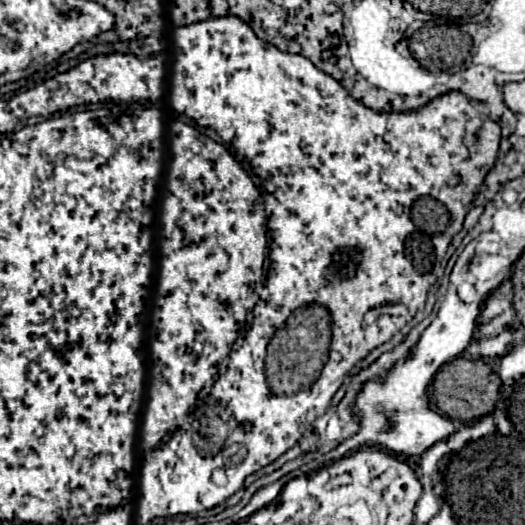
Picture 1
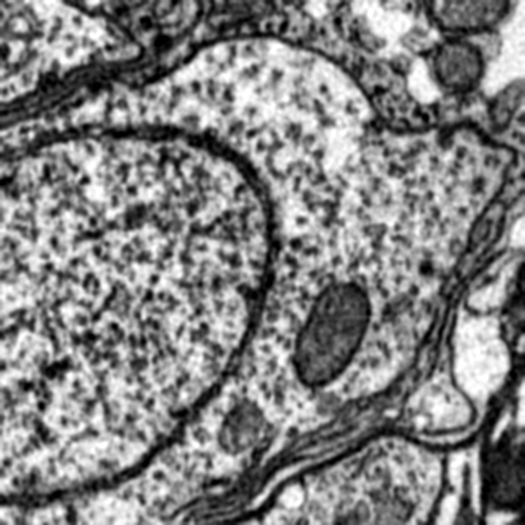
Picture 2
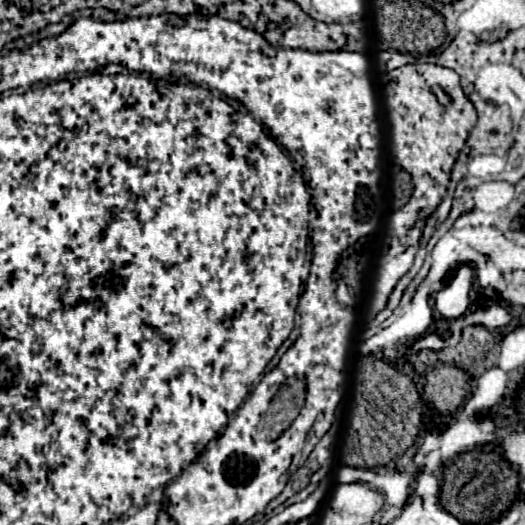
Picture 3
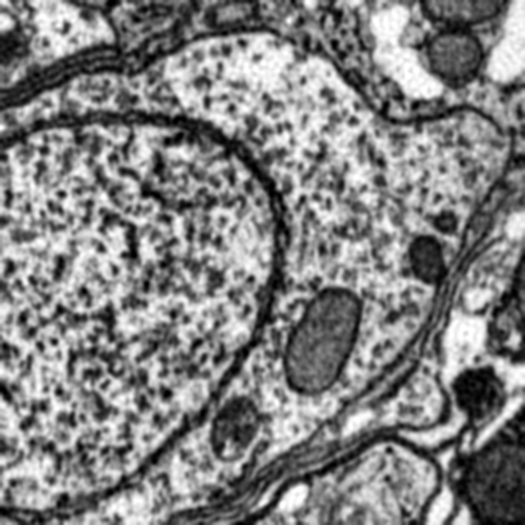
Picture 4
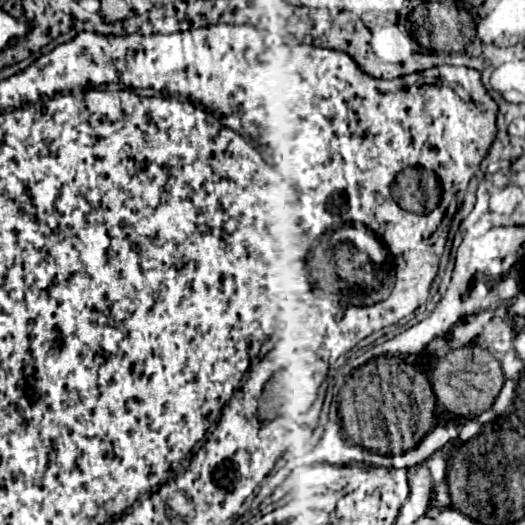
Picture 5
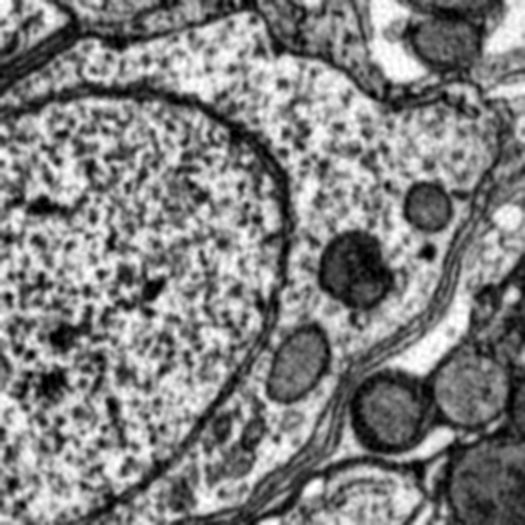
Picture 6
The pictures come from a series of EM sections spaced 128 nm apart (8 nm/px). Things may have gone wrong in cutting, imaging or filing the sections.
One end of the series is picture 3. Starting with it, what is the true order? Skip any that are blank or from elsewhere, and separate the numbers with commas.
3, 5, 6, 1, 4, 2

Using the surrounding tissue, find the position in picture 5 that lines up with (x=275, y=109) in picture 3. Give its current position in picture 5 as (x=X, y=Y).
(x=260, y=115)

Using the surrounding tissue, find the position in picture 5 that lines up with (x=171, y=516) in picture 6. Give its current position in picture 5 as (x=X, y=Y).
(x=172, y=524)

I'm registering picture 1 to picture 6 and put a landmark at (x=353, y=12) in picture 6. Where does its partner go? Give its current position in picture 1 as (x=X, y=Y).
(x=336, y=12)

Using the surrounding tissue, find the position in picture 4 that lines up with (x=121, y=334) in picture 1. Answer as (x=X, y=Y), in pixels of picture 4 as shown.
(x=99, y=333)

